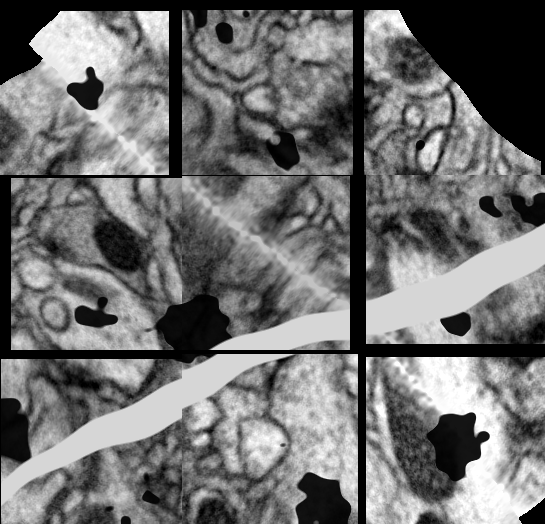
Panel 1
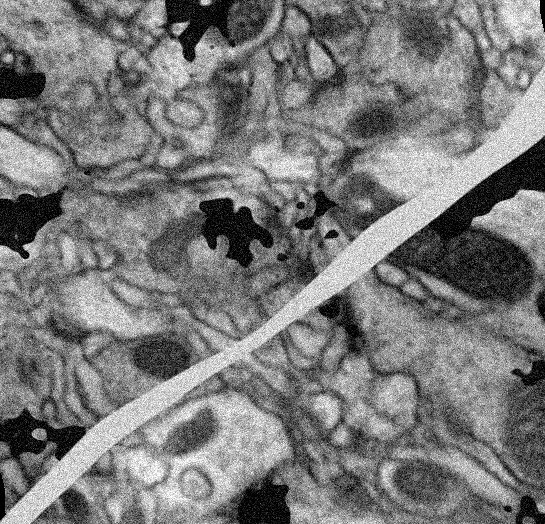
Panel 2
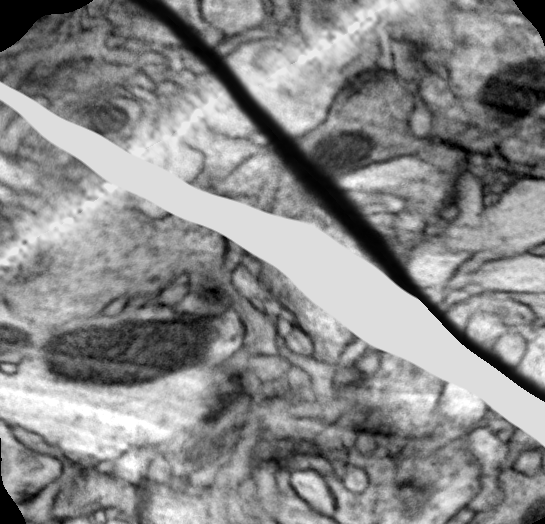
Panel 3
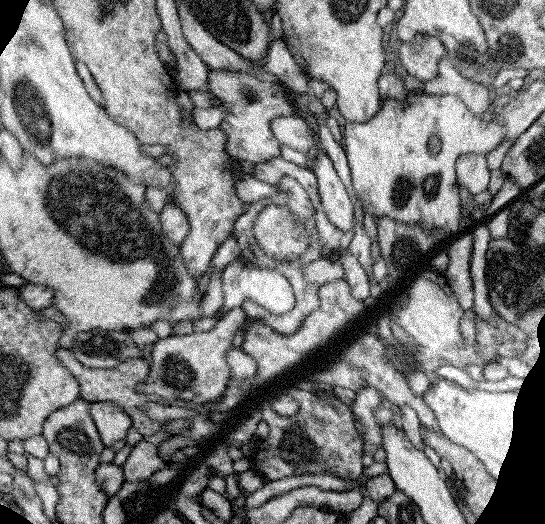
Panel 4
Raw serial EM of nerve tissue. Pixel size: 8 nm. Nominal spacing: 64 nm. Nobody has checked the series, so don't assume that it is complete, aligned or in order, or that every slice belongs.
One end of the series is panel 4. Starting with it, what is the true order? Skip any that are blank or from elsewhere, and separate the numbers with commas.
4, 2, 1, 3

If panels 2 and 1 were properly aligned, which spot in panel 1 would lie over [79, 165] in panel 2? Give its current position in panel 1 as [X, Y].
[191, 44]

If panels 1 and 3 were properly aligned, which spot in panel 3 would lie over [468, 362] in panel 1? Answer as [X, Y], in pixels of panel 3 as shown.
[151, 431]

